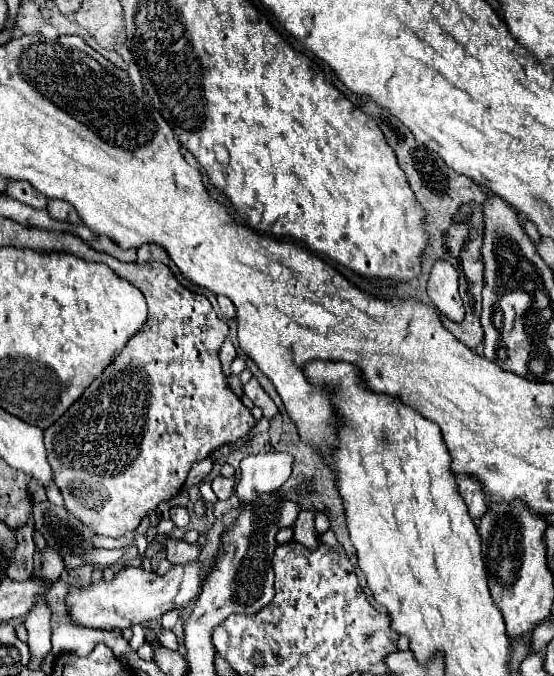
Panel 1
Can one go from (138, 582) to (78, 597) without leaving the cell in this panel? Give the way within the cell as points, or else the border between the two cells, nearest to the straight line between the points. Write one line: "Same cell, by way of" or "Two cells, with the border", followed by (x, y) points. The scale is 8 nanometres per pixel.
Same cell, by way of (135, 592)

